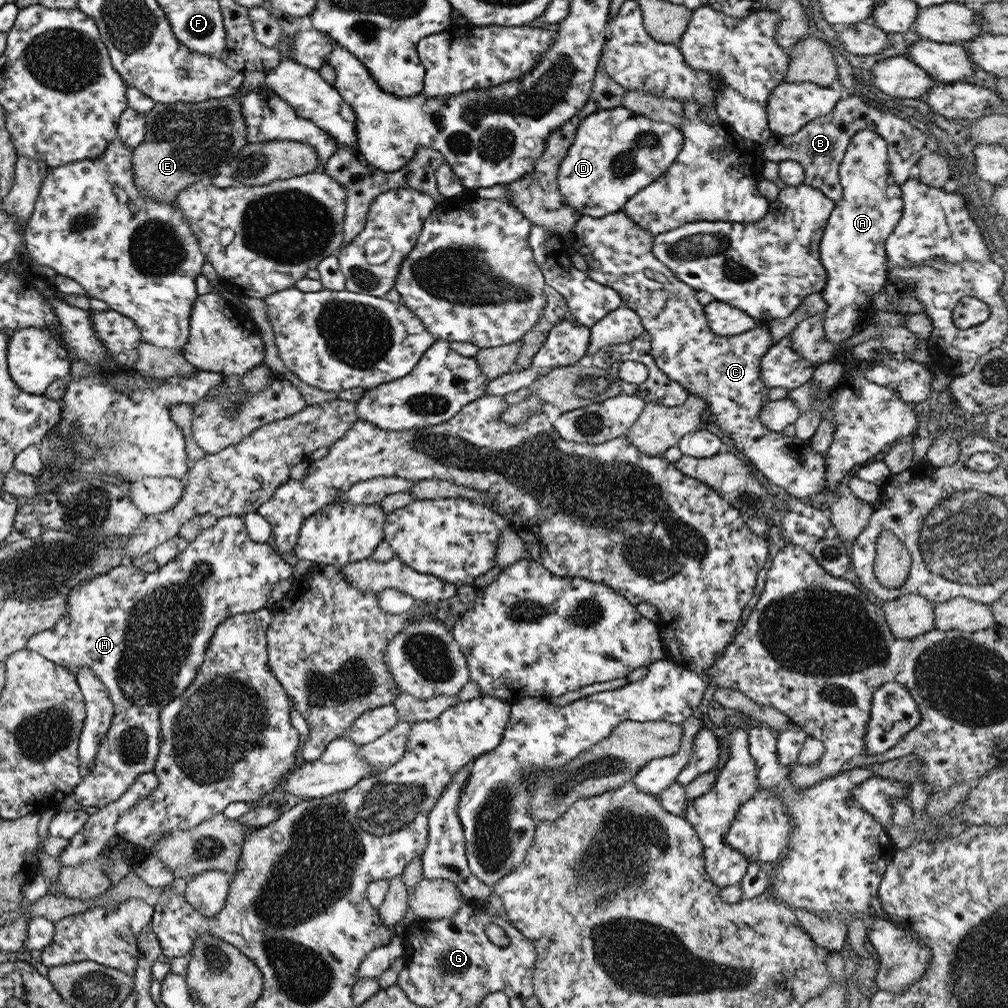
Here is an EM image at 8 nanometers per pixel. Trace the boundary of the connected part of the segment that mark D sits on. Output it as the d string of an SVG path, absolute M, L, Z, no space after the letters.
M623 107L599 110L580 121L574 142L558 167L557 182L565 200L580 215L602 218L623 210L625 204L644 187L663 175L676 160L684 144L684 133L667 122L654 122Z

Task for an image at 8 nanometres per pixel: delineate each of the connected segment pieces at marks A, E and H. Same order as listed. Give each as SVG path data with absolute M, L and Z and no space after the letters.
M871 130L858 131L846 148L838 173L840 173L840 183L842 183L842 200L835 203L819 246L820 261L828 273L826 288L822 290L824 299L829 305L824 313L823 328L825 338L836 344L846 341L857 331L862 331L872 324L876 310L868 300L871 295L884 287L884 282L886 282L885 242L894 227L898 225L903 213L901 185L890 180L886 140L878 133Z
M264 71L245 73L244 81L237 93L228 97L195 103L155 103L146 114L145 138L133 148L132 170L136 186L158 202L173 202L180 191L195 182L209 181L219 174L220 166L230 164L247 143L246 121L238 97L244 96L244 91L266 89Z
M228 515L190 541L173 561L159 565L157 572L136 574L131 565L125 563L122 568L80 582L68 592L68 612L56 626L28 638L26 648L71 672L80 666L92 668L113 702L111 726L99 744L91 774L82 776L81 784L72 794L80 805L107 806L120 798L140 774L154 773L162 741L160 712L192 684L216 627L235 614L266 607L272 587L293 577L294 567L294 559L283 559L270 544L250 539L241 516Z

